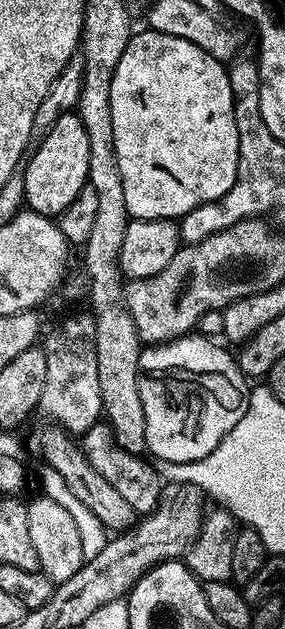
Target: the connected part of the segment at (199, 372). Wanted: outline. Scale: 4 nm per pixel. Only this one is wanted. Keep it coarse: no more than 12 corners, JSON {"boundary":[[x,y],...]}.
{"boundary":[[201,335],[143,348],[146,447],[204,459],[250,402],[235,354]]}

